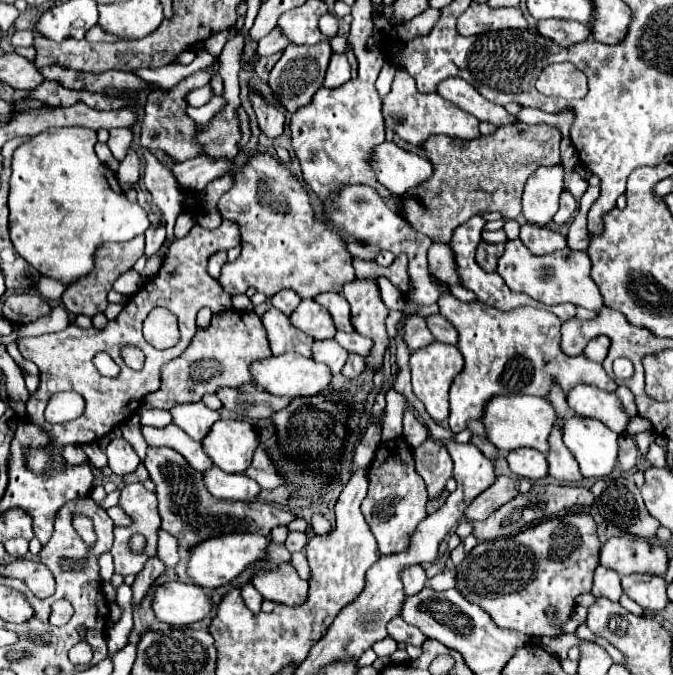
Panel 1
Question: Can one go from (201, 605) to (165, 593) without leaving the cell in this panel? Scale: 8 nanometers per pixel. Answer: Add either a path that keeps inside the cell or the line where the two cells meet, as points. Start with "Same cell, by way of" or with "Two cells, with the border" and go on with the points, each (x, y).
Same cell, by way of (183, 603)

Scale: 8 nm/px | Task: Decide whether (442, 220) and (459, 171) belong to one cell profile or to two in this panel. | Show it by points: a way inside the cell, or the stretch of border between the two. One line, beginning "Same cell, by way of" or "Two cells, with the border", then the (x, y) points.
Same cell, by way of (450, 211)

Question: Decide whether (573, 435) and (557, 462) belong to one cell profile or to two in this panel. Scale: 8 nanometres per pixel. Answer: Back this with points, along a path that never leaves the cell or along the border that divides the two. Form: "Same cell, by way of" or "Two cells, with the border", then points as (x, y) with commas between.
Two cells, with the border (561, 420), (564, 444), (578, 461), (583, 478)

